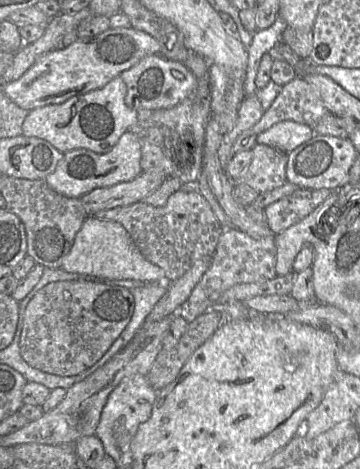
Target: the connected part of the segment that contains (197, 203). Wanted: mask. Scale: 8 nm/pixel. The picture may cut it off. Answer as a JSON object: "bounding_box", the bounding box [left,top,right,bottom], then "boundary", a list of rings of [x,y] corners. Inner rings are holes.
{"bounding_box":[94,189,224,281],"boundary":[[[179,189],[162,206],[137,203],[96,212],[94,217],[120,223],[143,256],[162,268],[165,280],[175,281],[205,256],[213,256],[224,226],[198,190]]]}

